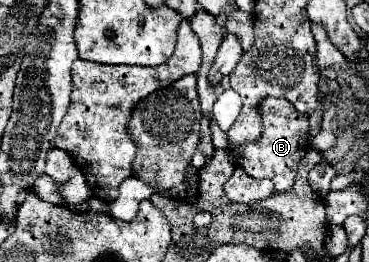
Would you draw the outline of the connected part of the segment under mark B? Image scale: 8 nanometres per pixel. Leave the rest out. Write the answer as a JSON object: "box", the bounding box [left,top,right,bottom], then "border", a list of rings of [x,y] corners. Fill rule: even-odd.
{"box":[229,98,309,192],"border":[[[267,98],[259,106],[261,118],[263,118],[263,134],[259,140],[239,146],[239,148],[229,148],[231,158],[235,164],[241,164],[249,176],[255,178],[271,178],[275,182],[277,192],[285,192],[293,186],[297,166],[305,152],[309,150],[309,122],[307,116],[297,112],[293,104],[281,98]]]}

